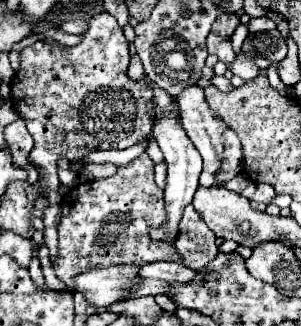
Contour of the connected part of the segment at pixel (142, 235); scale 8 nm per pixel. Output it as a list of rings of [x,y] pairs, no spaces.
[[[142,154],[134,162],[120,166],[118,172],[104,180],[92,180],[74,186],[64,198],[62,198],[62,220],[58,224],[58,258],[54,262],[56,276],[68,286],[72,284],[72,276],[78,276],[80,272],[86,272],[88,268],[108,268],[114,264],[148,264],[148,262],[178,262],[178,252],[174,246],[168,246],[166,242],[152,242],[148,232],[150,228],[160,228],[166,210],[162,200],[162,190],[154,184],[154,162],[148,158],[148,154]]]

